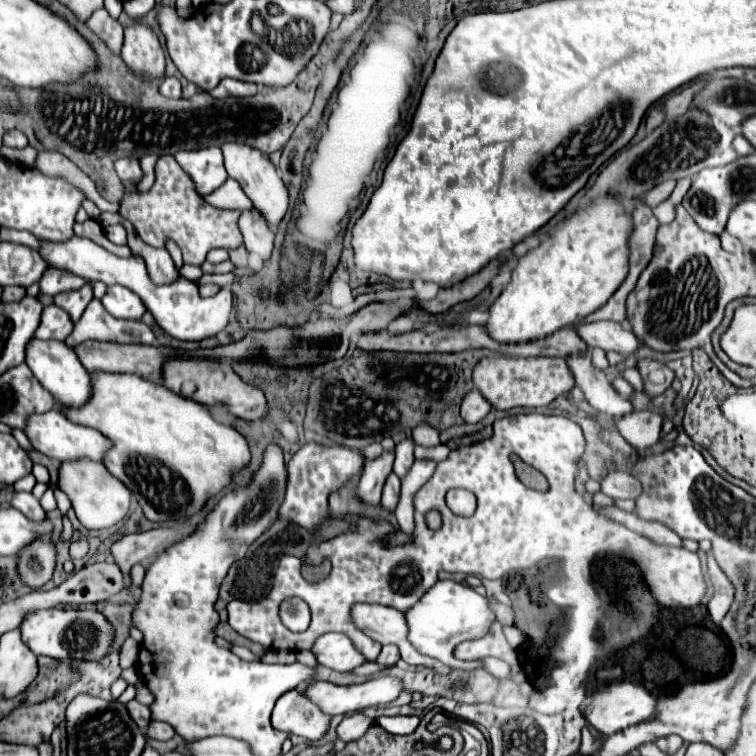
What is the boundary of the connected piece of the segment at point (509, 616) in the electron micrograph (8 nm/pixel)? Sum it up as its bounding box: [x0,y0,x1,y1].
[488,598,514,624]

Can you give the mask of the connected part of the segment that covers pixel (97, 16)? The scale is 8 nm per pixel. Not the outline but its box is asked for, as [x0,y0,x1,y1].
[86,8,124,54]

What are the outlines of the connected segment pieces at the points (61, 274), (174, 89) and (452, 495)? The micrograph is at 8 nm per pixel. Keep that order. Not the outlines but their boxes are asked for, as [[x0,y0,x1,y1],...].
[[40,266,86,296],[160,76,182,98],[446,490,476,516]]

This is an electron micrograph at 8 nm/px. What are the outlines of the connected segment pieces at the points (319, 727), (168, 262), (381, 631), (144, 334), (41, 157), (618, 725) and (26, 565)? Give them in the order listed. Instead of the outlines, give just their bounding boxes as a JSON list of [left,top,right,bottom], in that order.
[[272,690,330,740],[124,220,180,284],[352,604,450,674],[66,298,156,346],[33,152,120,213],[584,682,656,736],[16,534,56,590]]

